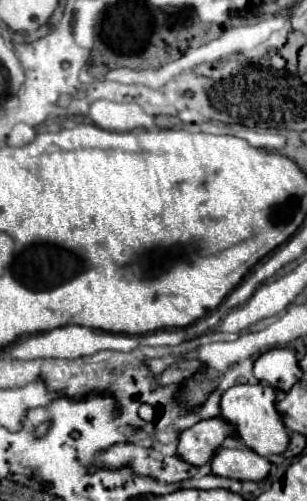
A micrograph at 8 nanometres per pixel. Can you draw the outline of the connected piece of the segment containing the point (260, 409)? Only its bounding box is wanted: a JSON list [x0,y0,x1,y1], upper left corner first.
[220,383,290,457]

